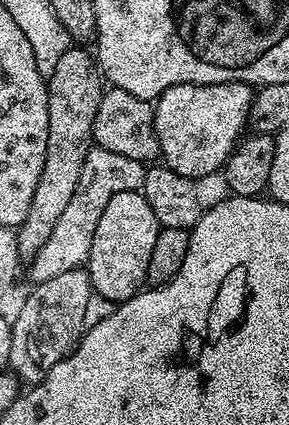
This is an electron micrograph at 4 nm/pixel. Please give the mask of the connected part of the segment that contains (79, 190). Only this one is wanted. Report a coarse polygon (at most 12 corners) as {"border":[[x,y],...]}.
{"border":[[93,146],[54,233],[27,264],[38,284],[88,262],[110,197],[145,164]]}

